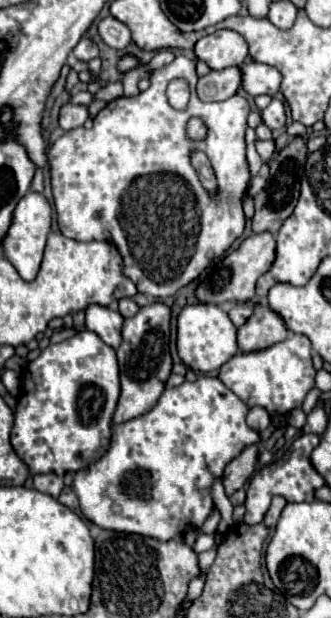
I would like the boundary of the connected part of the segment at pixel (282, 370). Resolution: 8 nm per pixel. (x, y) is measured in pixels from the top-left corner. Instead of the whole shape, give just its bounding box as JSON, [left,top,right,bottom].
[220,335,314,416]

